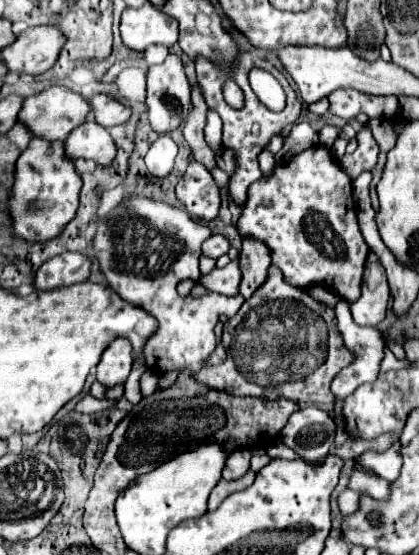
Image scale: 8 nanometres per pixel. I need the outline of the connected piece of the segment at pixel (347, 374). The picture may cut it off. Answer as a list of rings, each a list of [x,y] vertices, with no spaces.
[[[339,301],[339,303],[337,303],[337,307],[335,307],[335,317],[337,317],[337,329],[339,329],[341,337],[343,337],[343,341],[345,341],[345,347],[355,355],[353,363],[351,363],[349,367],[345,367],[343,371],[339,371],[337,377],[335,377],[333,383],[331,383],[331,393],[335,395],[335,399],[341,401],[341,399],[349,397],[359,385],[371,383],[371,381],[377,379],[379,369],[381,369],[381,361],[383,361],[383,349],[385,349],[385,343],[383,343],[383,337],[381,337],[379,329],[355,325],[347,301]]]

